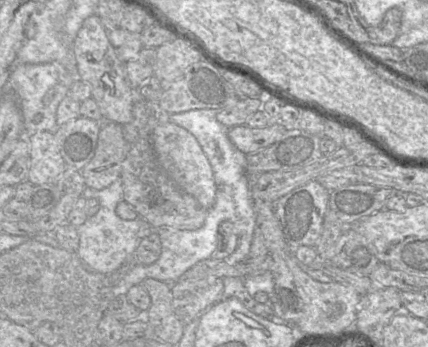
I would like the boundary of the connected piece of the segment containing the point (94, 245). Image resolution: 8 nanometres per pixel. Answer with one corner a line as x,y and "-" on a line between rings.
121,177
114,183
114,186
98,191
87,188
82,195
86,199
97,199
100,202
100,208
97,214
89,217
77,227
80,239
77,254
93,270
108,275
119,269
127,260
134,260
133,257
140,241
140,219
123,220
116,214
116,206
123,200

